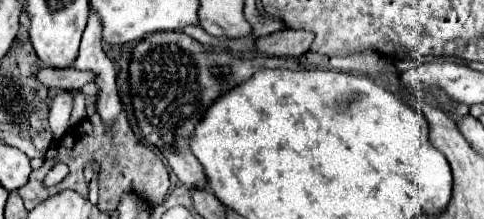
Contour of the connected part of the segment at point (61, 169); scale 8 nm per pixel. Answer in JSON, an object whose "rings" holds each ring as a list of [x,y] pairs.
{"rings":[[[57,163],[49,173],[47,173],[44,183],[47,186],[52,186],[62,181],[69,173],[69,167],[65,163]]]}

